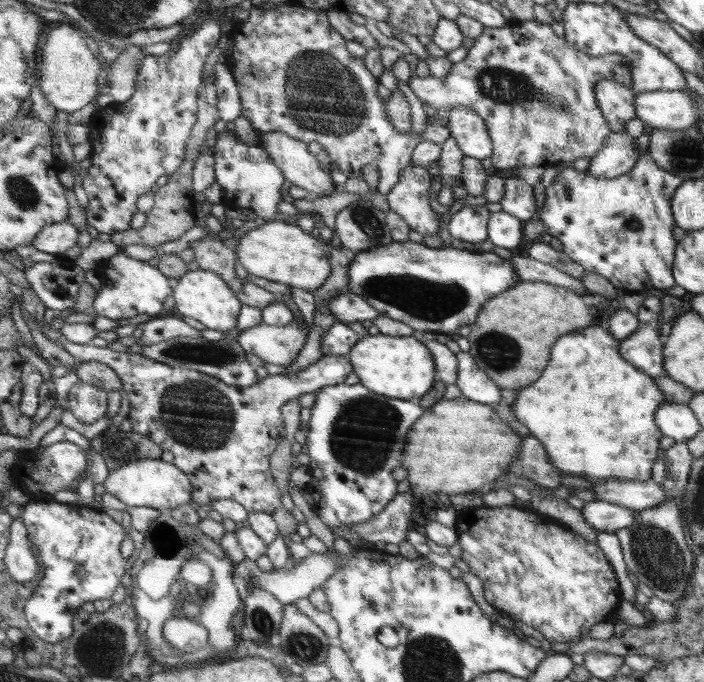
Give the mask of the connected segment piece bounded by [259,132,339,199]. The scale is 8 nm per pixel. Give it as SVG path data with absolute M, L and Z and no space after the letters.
M282 132L260 133L259 136L275 165L280 167L292 184L308 190L312 199L339 190L330 173L324 172L317 158L308 151L308 144Z

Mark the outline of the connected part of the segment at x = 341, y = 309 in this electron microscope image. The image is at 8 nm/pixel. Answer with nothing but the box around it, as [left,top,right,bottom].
[328,292,381,323]

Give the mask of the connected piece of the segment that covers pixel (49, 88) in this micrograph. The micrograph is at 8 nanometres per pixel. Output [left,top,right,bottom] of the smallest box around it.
[39,25,100,113]

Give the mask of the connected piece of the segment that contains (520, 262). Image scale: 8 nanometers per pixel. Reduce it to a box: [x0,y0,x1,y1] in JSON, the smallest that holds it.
[510,256,590,296]

